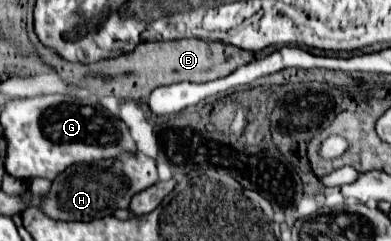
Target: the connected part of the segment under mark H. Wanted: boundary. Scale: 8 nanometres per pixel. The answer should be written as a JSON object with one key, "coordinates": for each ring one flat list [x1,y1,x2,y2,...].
{"coordinates":[[120,153,114,159,102,159,94,163,78,163,58,173,50,191,38,199,38,209,50,219,58,221,94,221,114,215,118,209,128,209,130,199,158,183,156,163,144,153]]}

